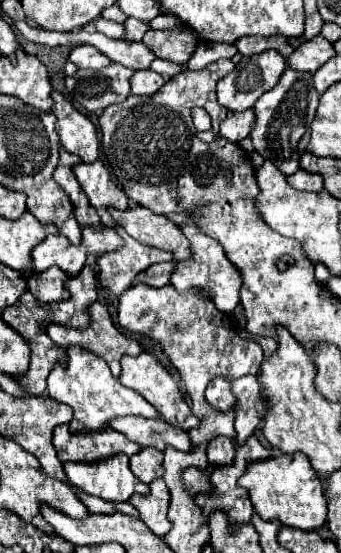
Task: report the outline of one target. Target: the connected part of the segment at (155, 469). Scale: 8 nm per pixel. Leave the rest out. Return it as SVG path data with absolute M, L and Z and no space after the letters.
M141 447L141 451L131 457L131 471L139 481L151 483L153 479L163 475L161 463L163 463L161 451L157 451L155 447Z

